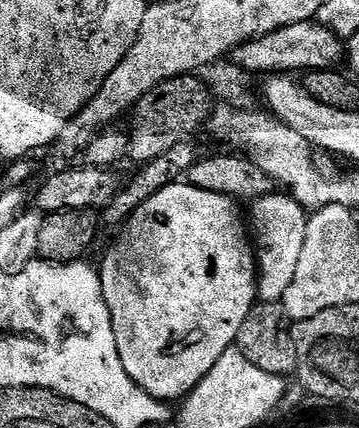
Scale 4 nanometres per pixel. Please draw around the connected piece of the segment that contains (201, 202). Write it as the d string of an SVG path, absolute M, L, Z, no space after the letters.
M184 182L166 186L166 190L158 190L150 202L138 206L138 210L130 219L124 221L119 229L120 237L112 244L112 249L98 266L102 292L110 306L110 318L114 322L114 342L118 342L118 354L122 358L122 366L126 366L126 374L140 388L145 388L151 396L161 402L183 401L184 397L192 392L214 370L214 362L226 354L226 350L233 347L240 339L242 322L250 314L250 310L258 303L258 265L253 241L250 239L250 228L246 223L246 216L240 213L241 205L231 196L214 194L193 184Z

